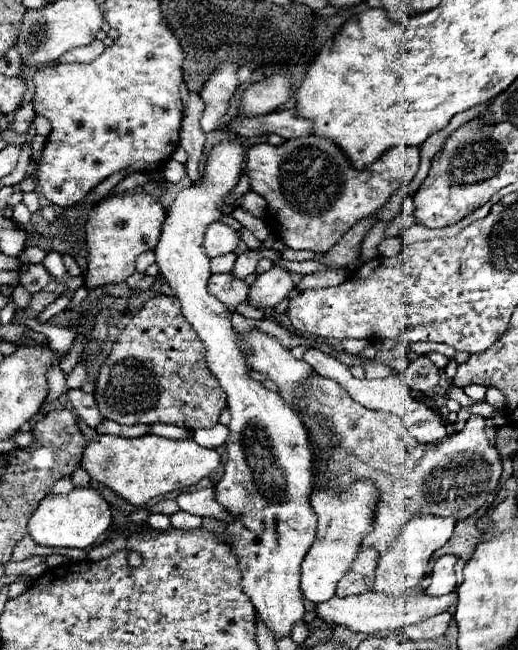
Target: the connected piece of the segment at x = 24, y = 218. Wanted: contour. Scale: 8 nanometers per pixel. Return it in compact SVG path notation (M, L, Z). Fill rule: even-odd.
M17 203L13 208L13 221L17 221L19 227L23 227L23 225L29 223L29 219L31 219L29 209L23 203Z

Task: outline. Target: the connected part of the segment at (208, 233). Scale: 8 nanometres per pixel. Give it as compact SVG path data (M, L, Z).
M215 221L205 229L203 249L205 249L205 255L209 259L235 251L237 243L239 243L237 231L233 231L229 225L225 225L221 221Z

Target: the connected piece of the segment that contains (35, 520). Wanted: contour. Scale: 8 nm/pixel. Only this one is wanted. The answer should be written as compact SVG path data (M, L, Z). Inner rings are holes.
M73 489L69 495L45 497L29 519L29 535L45 547L77 547L89 549L111 525L109 503L95 489Z

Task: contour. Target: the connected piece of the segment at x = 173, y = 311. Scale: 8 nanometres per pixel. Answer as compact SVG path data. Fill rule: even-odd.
M151 297L119 331L117 341L99 369L95 403L105 419L121 425L171 423L185 429L213 427L225 407L225 391L205 363L203 343L183 319L179 299Z

